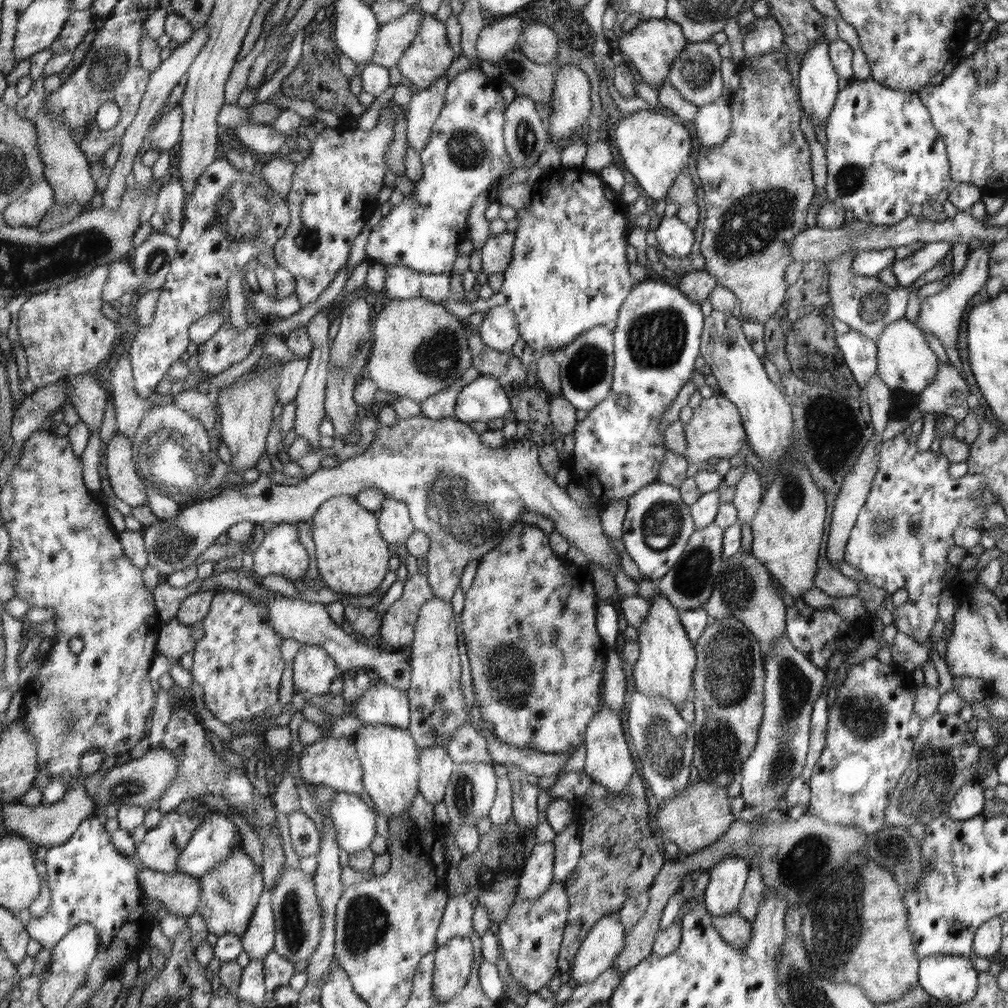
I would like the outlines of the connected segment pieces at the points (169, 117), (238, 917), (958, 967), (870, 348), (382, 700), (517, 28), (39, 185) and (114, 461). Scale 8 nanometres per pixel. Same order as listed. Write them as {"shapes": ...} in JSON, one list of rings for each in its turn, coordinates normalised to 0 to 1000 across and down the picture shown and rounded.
{"shapes":[[[[178,105],[173,109],[165,111],[158,120],[156,120],[144,137],[143,148],[150,146],[157,147],[158,151],[168,150],[173,143],[180,138],[181,128],[181,109]]],[[[237,837],[227,851],[209,861],[200,871],[196,871],[198,878],[198,895],[193,907],[201,909],[207,925],[216,930],[230,927],[240,930],[252,911],[258,888],[263,882],[261,868],[252,855]]],[[[930,947],[913,951],[912,976],[923,989],[944,999],[958,996],[968,989],[971,965],[966,961],[964,949]]],[[[843,326],[831,332],[833,349],[836,349],[837,361],[845,368],[851,385],[855,387],[871,368],[870,340],[858,335],[852,329]]],[[[384,677],[367,681],[350,700],[342,698],[342,706],[353,709],[362,718],[382,718],[403,723],[408,718],[404,686],[395,685]]],[[[494,16],[485,20],[472,41],[472,56],[476,62],[494,63],[504,50],[510,48],[516,34],[519,34],[518,18]]],[[[41,179],[33,184],[13,200],[3,211],[7,221],[14,224],[39,224],[44,213],[55,204],[55,191],[51,183]]],[[[115,430],[105,445],[105,464],[107,476],[113,490],[121,498],[131,503],[143,503],[145,500],[145,481],[137,474],[133,464],[135,458],[135,437],[133,437],[133,454],[129,434]]]]}

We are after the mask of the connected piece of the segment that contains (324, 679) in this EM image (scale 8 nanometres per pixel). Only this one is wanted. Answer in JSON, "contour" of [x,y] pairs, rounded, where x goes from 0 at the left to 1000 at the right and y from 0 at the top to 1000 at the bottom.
{"contour":[[[299,638],[297,648],[288,657],[291,663],[291,684],[298,688],[325,688],[335,662],[320,643]]]}

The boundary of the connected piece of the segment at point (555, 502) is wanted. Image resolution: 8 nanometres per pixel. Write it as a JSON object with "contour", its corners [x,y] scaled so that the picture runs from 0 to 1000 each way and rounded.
{"contour":[[[417,411],[405,416],[394,413],[389,423],[379,422],[376,418],[374,434],[368,438],[363,448],[358,452],[348,453],[337,458],[332,464],[316,463],[312,470],[302,475],[294,482],[279,482],[271,480],[264,469],[244,482],[222,482],[210,495],[197,497],[181,502],[175,513],[157,515],[149,523],[139,526],[147,549],[148,561],[157,564],[161,570],[168,570],[184,563],[189,563],[194,555],[202,550],[214,535],[226,528],[230,522],[244,517],[252,520],[278,521],[293,520],[297,517],[309,517],[316,507],[317,502],[333,492],[351,492],[365,484],[373,484],[381,491],[397,497],[405,502],[408,516],[412,525],[421,528],[427,536],[427,544],[423,551],[425,567],[423,571],[430,586],[430,592],[446,598],[448,591],[456,579],[460,563],[466,556],[476,555],[483,548],[488,547],[499,539],[500,531],[516,519],[516,513],[521,507],[531,508],[550,519],[550,527],[562,534],[563,540],[572,542],[572,545],[583,554],[582,565],[587,567],[588,560],[594,560],[608,568],[615,559],[615,551],[605,541],[606,534],[599,530],[595,512],[589,512],[579,506],[578,502],[571,500],[563,491],[562,484],[556,484],[548,472],[535,460],[536,443],[528,435],[508,437],[496,444],[486,444],[480,439],[476,432],[464,419],[454,417],[450,413],[427,417]]]}

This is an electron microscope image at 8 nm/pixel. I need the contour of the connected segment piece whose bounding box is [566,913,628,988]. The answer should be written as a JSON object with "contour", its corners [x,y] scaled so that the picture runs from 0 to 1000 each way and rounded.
{"contour":[[[612,906],[595,912],[578,934],[562,971],[569,980],[594,971],[612,954],[622,936],[622,927],[623,921],[619,921]]]}

